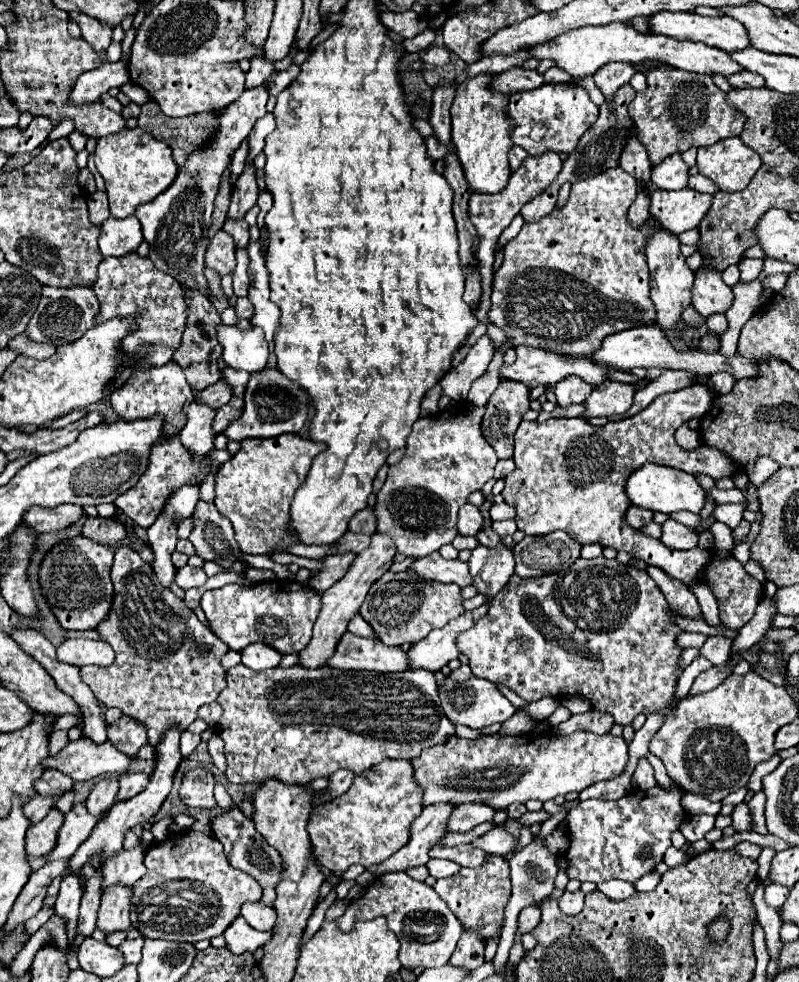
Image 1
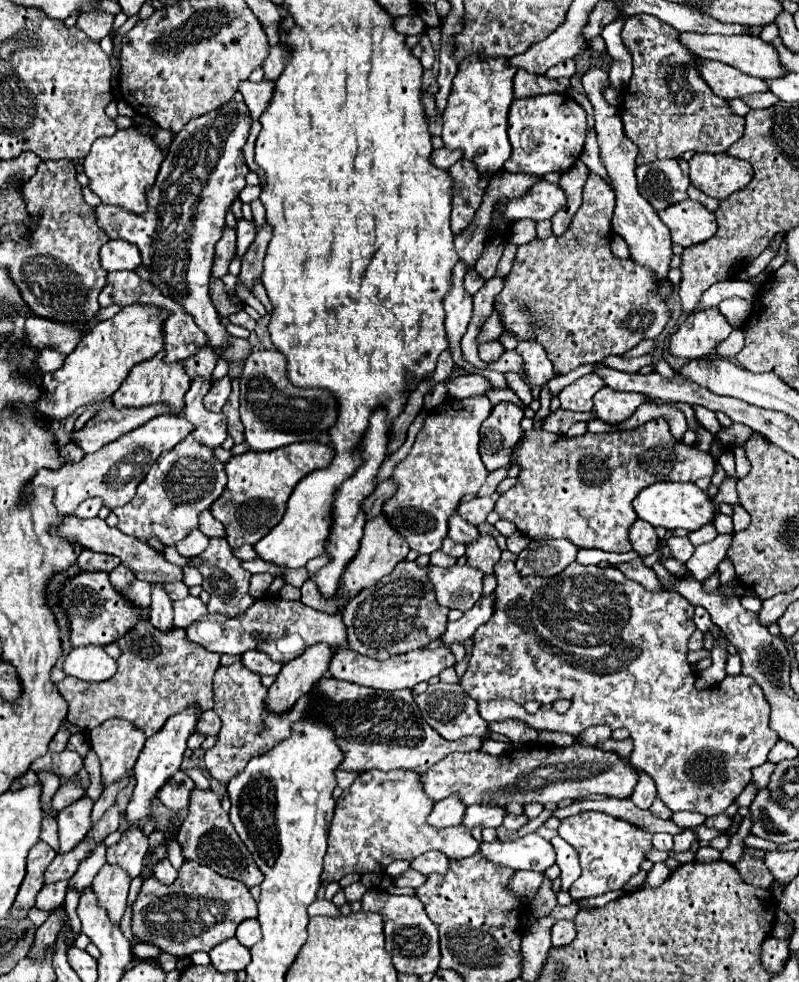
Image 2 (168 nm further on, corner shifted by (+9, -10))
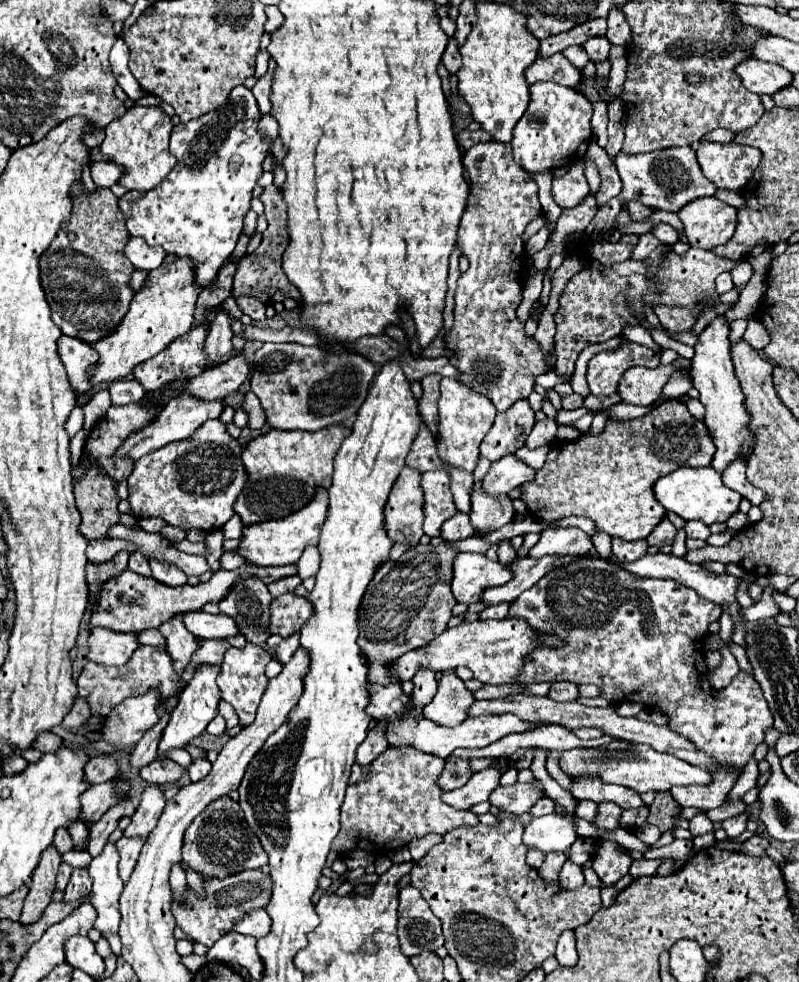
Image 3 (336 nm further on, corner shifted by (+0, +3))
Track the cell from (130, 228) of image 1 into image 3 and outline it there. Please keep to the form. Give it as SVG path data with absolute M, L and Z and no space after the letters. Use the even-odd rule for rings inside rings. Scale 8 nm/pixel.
M130 237L126 247L124 247L124 255L130 259L130 263L136 269L152 271L152 269L162 265L162 261L166 257L166 251L160 251L160 247L150 247L140 237Z

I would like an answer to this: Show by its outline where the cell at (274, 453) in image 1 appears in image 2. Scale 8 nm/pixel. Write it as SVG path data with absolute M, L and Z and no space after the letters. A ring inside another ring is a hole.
M299 442L299 444L291 444L267 452L249 450L241 456L233 456L225 464L225 472L229 478L225 492L211 506L211 514L225 526L229 546L239 548L241 544L259 542L283 518L287 500L295 484L307 474L311 474L313 470L331 464L333 456L335 450L319 442Z

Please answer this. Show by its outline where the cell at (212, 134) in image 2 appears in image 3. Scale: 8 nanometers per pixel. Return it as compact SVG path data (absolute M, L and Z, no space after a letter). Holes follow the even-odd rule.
M240 85L232 89L224 105L186 123L178 123L170 137L170 153L178 159L172 171L152 191L128 191L118 199L118 207L126 217L128 233L132 237L144 237L148 245L162 247L168 255L188 257L194 265L194 281L202 289L214 285L222 265L232 255L244 225L244 215L250 209L252 189L262 175L262 161L266 157L268 143L264 143L258 133L260 113L256 113L256 117L248 113L250 109L256 109L254 105L256 99L252 91Z

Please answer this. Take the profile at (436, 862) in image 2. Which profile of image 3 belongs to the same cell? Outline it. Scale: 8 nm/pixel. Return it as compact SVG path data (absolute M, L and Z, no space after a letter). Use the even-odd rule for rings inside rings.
M426 835L424 839L414 839L412 843L408 843L410 855L414 861L420 861L434 845L442 843L442 835Z

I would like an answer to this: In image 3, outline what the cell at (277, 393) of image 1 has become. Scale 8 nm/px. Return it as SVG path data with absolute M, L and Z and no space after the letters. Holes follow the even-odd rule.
M264 343L254 353L250 389L260 399L264 413L266 413L266 425L270 425L272 429L320 431L328 425L340 425L342 421L346 421L358 413L358 409L362 407L362 403L368 395L368 387L370 387L374 375L376 375L376 365L360 353L328 355L320 347L304 347L298 343Z

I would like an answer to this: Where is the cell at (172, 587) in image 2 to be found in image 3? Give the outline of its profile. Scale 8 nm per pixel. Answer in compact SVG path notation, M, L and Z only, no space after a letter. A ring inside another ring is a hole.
M150 561L150 569L152 569L152 577L156 581L160 581L164 585L170 585L170 587L178 587L178 585L184 585L188 581L184 571L180 571L178 567L160 563L160 561Z

